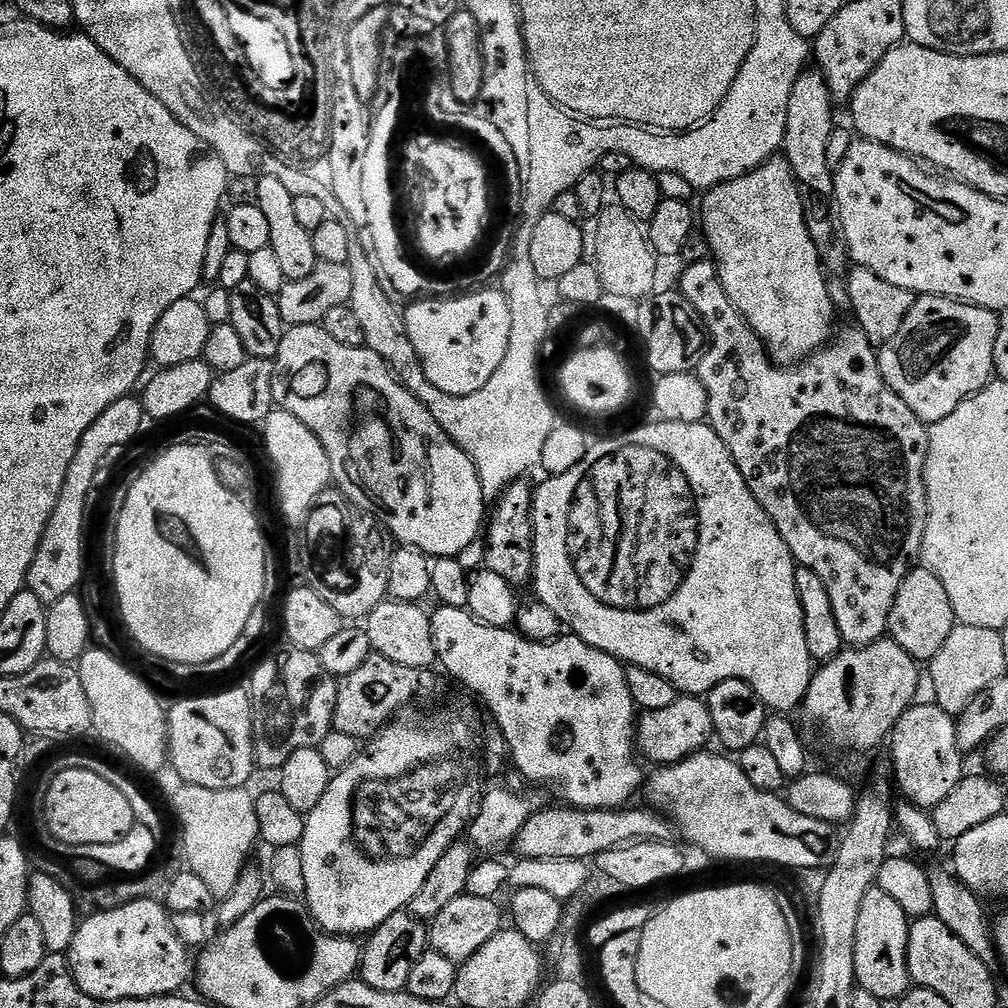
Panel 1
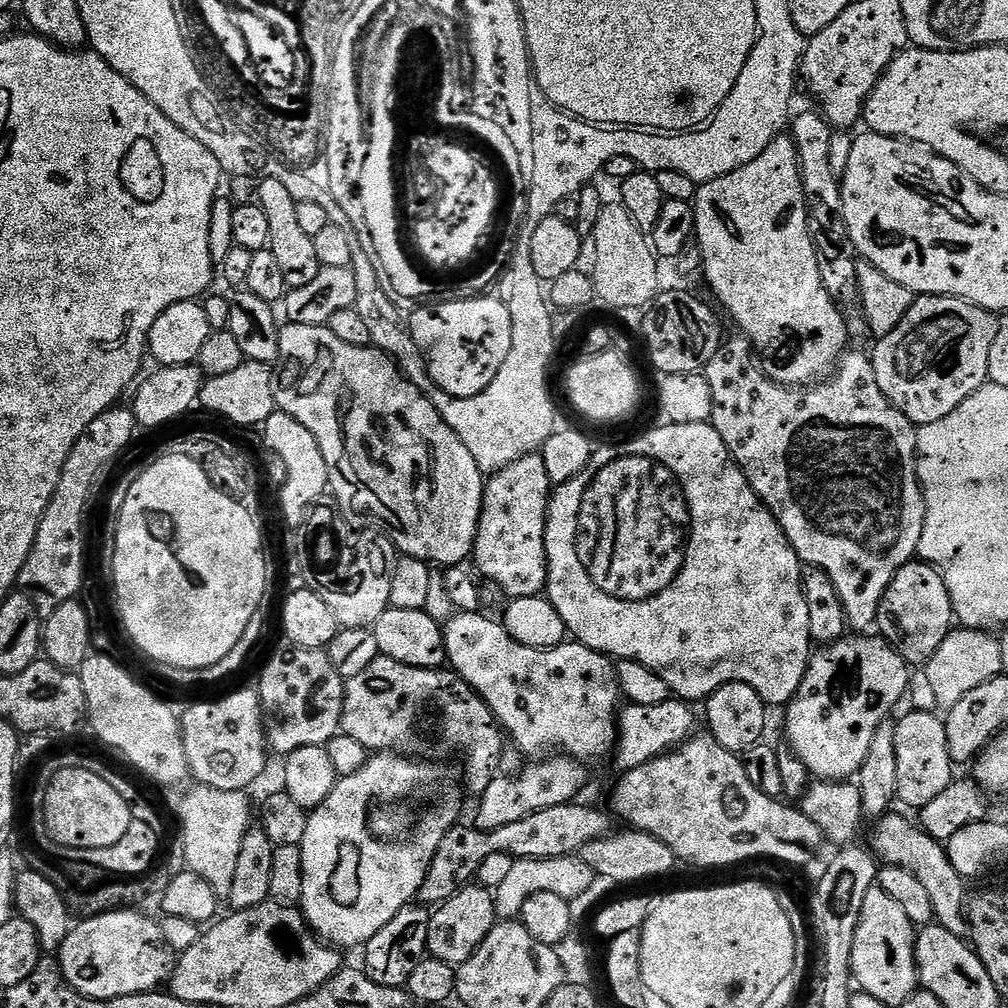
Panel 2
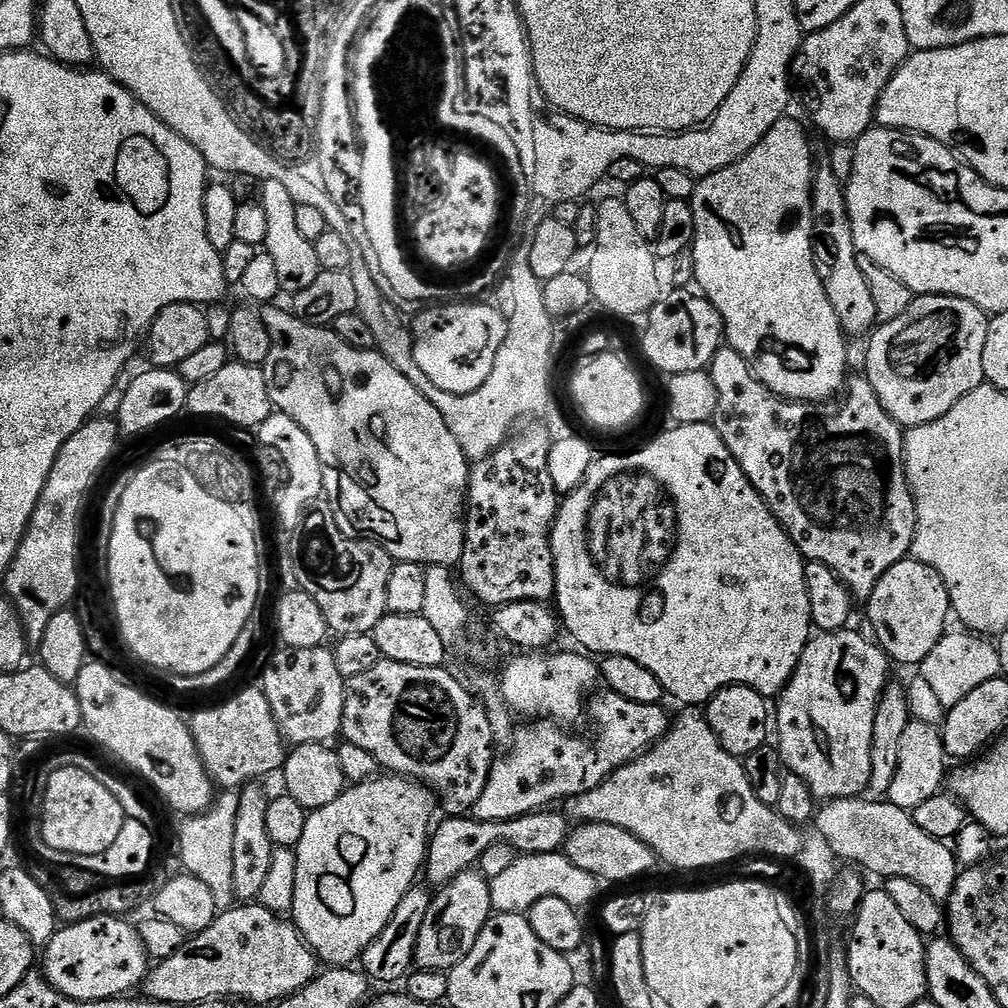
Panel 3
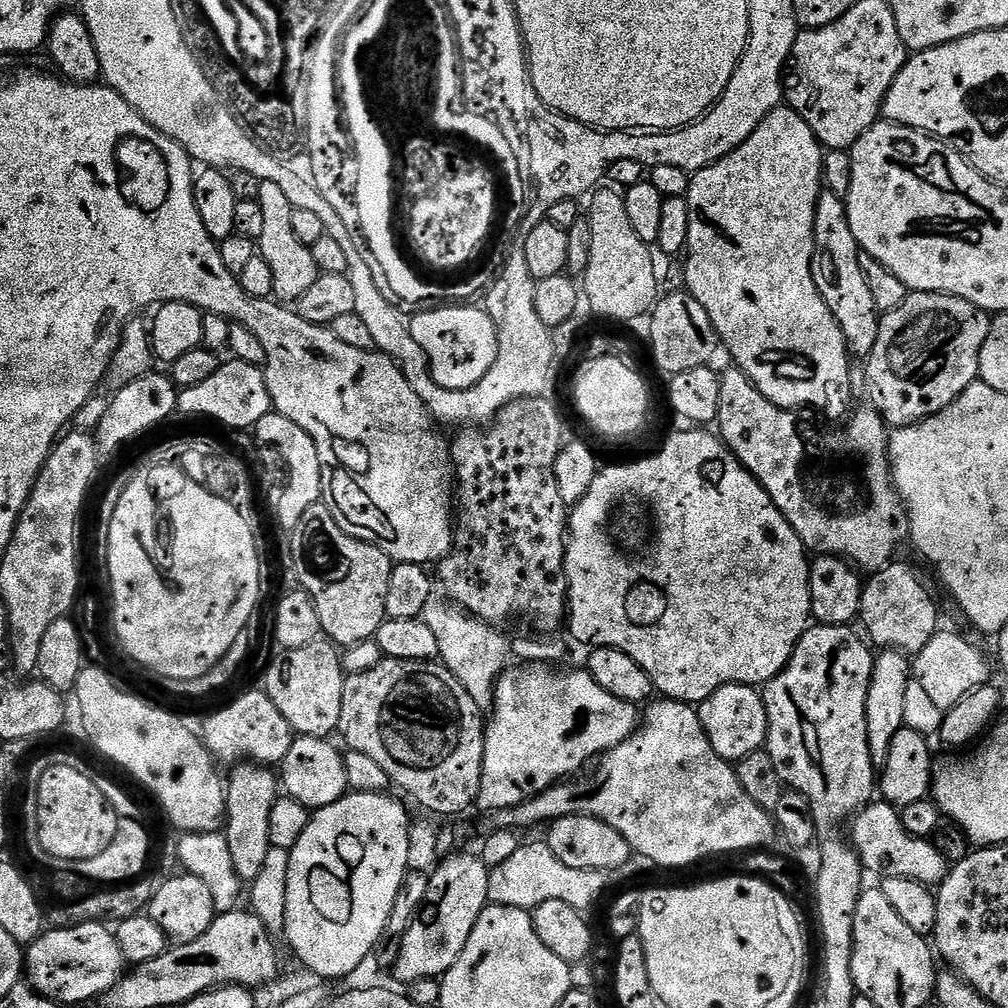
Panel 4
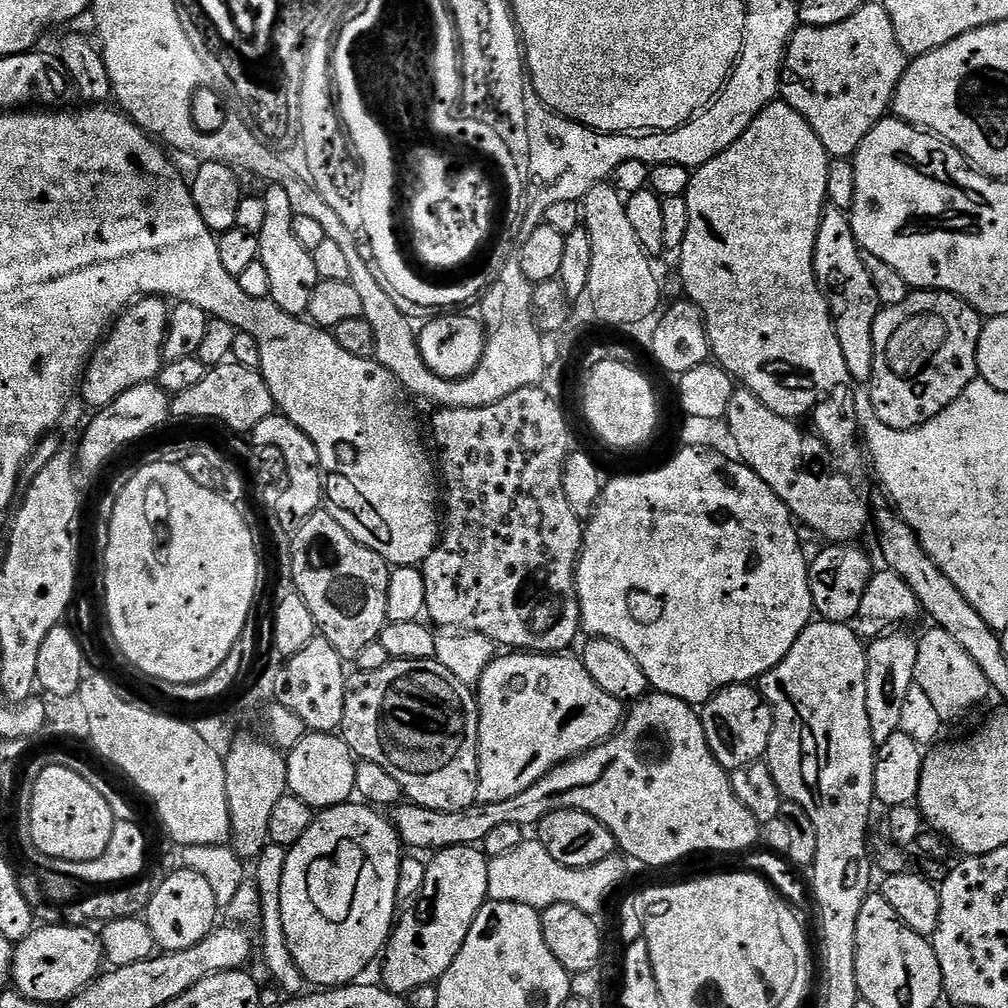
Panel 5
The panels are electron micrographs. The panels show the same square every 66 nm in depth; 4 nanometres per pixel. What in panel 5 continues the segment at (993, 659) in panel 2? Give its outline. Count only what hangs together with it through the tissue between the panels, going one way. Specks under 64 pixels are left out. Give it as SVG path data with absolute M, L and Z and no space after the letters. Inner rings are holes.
M935 626L929 627L929 632L919 637L918 662L916 663L916 683L923 693L930 698L932 705L938 710L944 722L950 722L955 716L971 710L975 704L983 702L990 696L990 689L986 682L986 674L978 670L978 662L946 634L946 630Z

